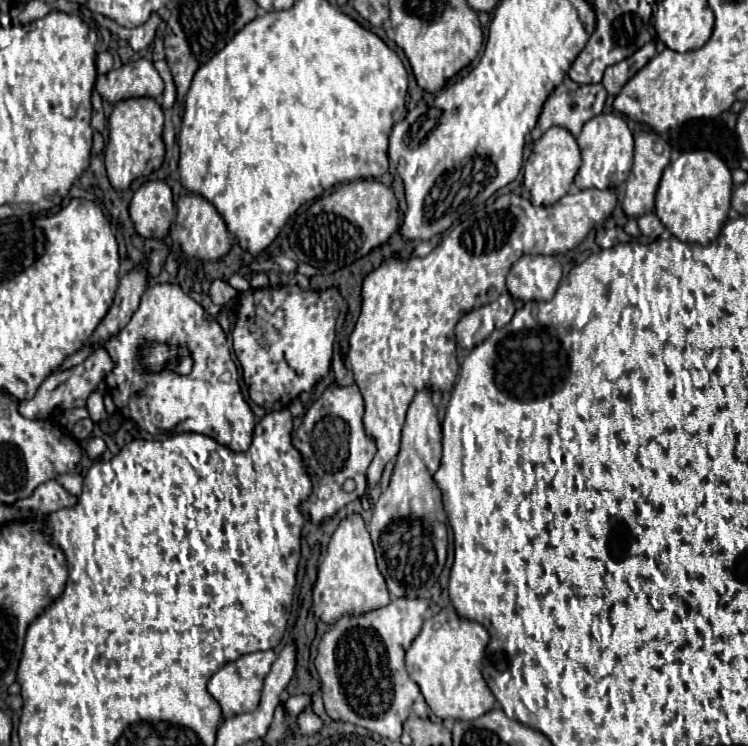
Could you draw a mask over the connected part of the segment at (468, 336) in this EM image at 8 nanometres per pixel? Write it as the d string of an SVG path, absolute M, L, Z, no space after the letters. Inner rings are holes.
M508 292L486 306L470 310L456 324L458 346L474 348L482 340L486 340L494 328L506 326L512 320L514 312L516 312L514 300Z

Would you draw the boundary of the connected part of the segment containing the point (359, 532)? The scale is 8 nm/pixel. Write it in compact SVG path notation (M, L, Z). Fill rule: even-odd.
M360 514L346 516L332 534L328 550L318 568L318 580L312 588L312 596L314 596L312 604L314 614L326 624L332 624L342 614L362 614L374 608L382 608L390 602L386 580L382 578L376 564L370 532Z

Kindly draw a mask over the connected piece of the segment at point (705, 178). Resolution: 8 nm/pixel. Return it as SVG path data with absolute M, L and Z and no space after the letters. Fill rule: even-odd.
M710 150L685 151L670 162L662 174L656 192L656 214L660 222L678 240L690 244L710 244L722 230L732 194L732 176L728 166Z

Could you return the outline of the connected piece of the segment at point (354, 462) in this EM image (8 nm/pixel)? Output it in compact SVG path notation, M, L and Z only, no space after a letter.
M334 382L308 408L308 412L302 416L300 428L292 436L292 446L300 452L304 470L308 472L312 480L312 496L300 504L302 514L306 514L312 524L322 524L324 520L332 518L340 508L344 508L348 502L354 502L356 498L366 494L366 488L368 488L366 470L374 458L374 440L368 438L366 432L362 430L362 414L364 414L364 406L362 406L362 394L358 386L354 382L348 382L348 384Z

